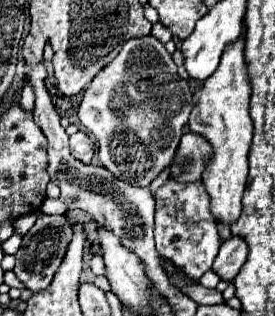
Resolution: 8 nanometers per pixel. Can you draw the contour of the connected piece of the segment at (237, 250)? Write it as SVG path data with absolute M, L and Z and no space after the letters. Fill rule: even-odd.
M231 235L231 239L221 243L219 255L215 257L215 263L213 263L213 271L221 279L233 279L243 267L243 263L247 261L247 253L249 253L249 247L245 239L241 239L239 235Z

